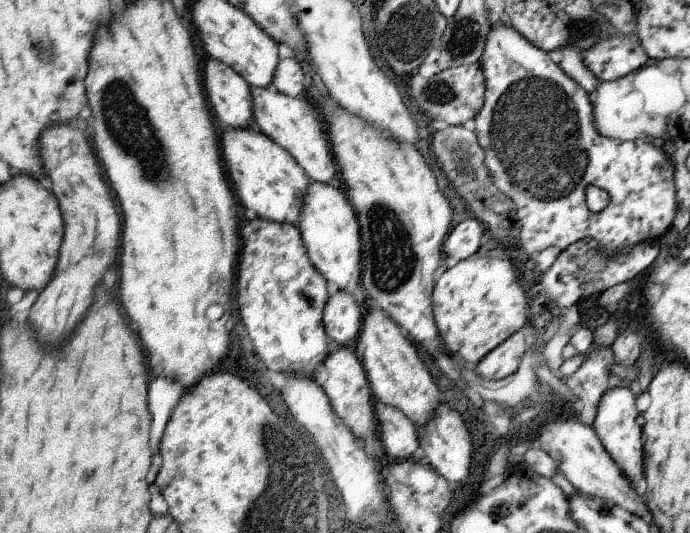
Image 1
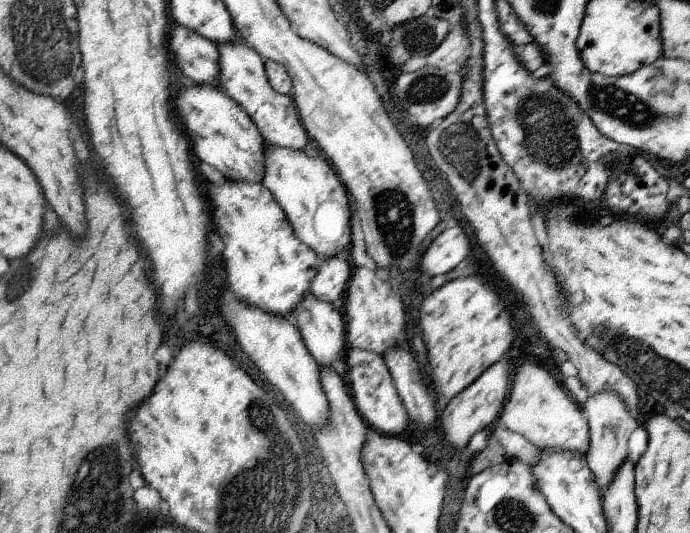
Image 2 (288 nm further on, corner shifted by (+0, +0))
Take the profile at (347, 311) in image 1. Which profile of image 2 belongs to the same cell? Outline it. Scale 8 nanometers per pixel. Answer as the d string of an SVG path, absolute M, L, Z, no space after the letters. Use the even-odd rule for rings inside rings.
M335 254L327 260L321 260L321 266L317 270L317 276L313 278L309 292L317 300L335 304L335 308L343 310L345 294L351 280L351 268L353 264L345 254Z

